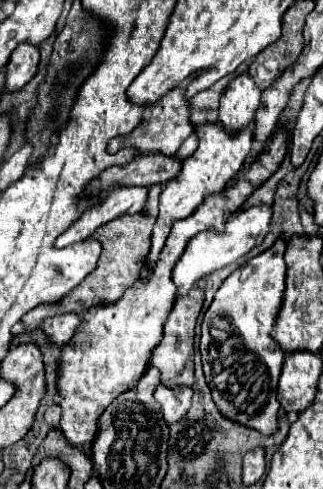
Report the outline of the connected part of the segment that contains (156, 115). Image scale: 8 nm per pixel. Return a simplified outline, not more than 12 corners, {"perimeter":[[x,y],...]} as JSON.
{"perimeter":[[189,81],[165,93],[109,153],[175,155],[193,133]]}

